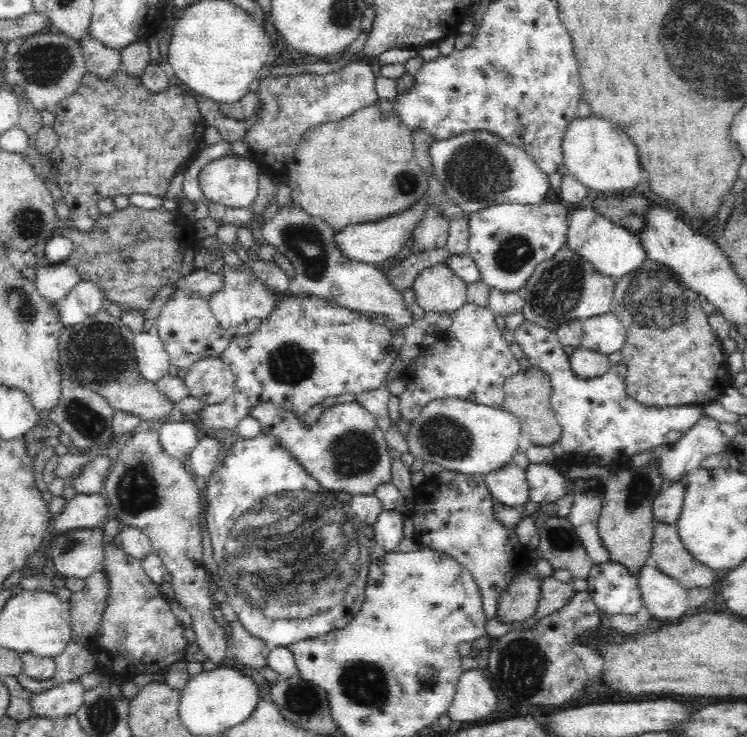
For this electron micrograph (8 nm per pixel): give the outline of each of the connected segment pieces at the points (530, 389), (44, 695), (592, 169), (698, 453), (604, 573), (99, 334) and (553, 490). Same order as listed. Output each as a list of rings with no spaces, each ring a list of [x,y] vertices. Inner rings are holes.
[[[538,367],[520,370],[505,380],[503,389],[505,399],[502,408],[518,419],[524,445],[548,446],[560,438],[561,426],[551,405],[551,380],[543,370]]]
[[[70,681],[32,694],[29,704],[33,716],[65,717],[76,714],[77,709],[84,704],[84,695],[82,683]]]
[[[594,114],[585,118],[576,116],[564,132],[561,144],[563,167],[580,184],[600,194],[634,188],[636,182],[642,178],[642,168],[636,145],[632,144],[630,136],[626,136],[622,130],[621,125]]]
[[[703,413],[688,432],[661,452],[663,484],[686,477],[700,467],[704,458],[727,450],[729,445],[730,440],[720,431],[718,421]]]
[[[594,563],[586,581],[593,601],[604,617],[634,616],[644,608],[637,577],[622,564]]]
[[[102,308],[86,321],[84,328],[65,326],[58,343],[61,372],[103,396],[114,410],[132,413],[142,421],[161,423],[172,419],[175,404],[160,392],[155,383],[147,381],[139,373],[133,347],[134,335],[121,318],[112,317]]]
[[[529,463],[525,468],[525,477],[529,486],[530,502],[546,505],[565,496],[568,478],[552,464]]]

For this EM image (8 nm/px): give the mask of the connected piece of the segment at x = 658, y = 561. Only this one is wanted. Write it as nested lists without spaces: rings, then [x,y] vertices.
[[[655,522],[650,557],[660,572],[675,578],[680,583],[680,586],[687,591],[691,588],[706,588],[706,586],[710,586],[718,578],[716,573],[709,571],[707,567],[693,559],[693,556],[686,550],[679,538],[677,526],[670,522]]]

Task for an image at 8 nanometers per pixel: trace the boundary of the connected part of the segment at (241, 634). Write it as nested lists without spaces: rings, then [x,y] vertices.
[[[240,621],[228,622],[232,629],[232,639],[236,647],[237,665],[250,668],[262,668],[267,665],[270,650],[260,639],[251,636],[240,624]]]

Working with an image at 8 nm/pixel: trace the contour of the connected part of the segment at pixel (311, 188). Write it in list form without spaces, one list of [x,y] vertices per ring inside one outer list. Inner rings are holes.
[[[379,99],[372,106],[360,108],[350,116],[328,121],[308,129],[298,143],[296,153],[286,170],[291,199],[310,216],[322,218],[335,233],[356,222],[379,223],[414,206],[428,188],[429,175],[415,158],[412,131],[394,111],[392,101]],[[388,144],[402,144],[402,150],[386,150]]]

